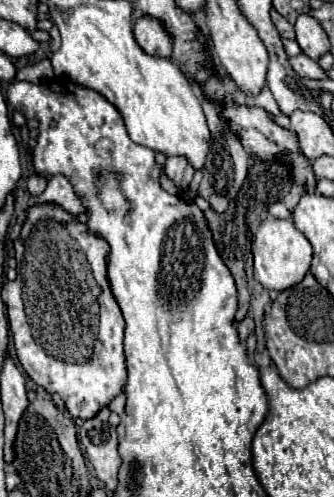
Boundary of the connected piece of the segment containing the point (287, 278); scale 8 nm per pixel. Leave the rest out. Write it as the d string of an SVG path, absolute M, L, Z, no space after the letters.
M266 218L254 236L252 254L254 254L254 278L266 290L282 292L282 290L298 284L306 276L306 272L310 270L312 246L306 240L306 236L294 226L294 222Z

